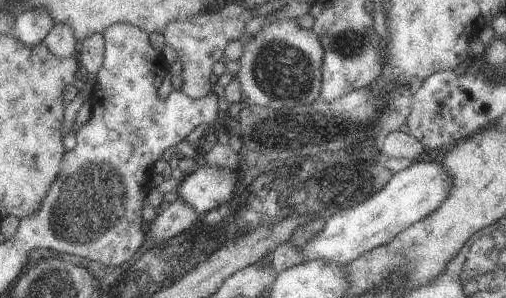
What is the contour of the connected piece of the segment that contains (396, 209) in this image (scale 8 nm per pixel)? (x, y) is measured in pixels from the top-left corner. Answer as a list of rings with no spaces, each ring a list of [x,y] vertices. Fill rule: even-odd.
[[[440,159],[420,160],[395,173],[379,191],[353,206],[331,215],[323,231],[300,248],[307,259],[323,259],[346,265],[374,248],[389,244],[402,230],[428,217],[449,198],[452,178]]]

